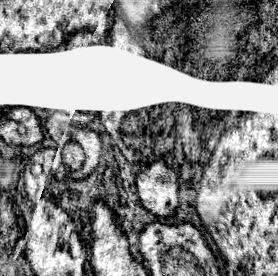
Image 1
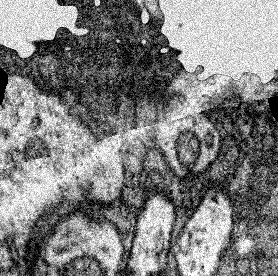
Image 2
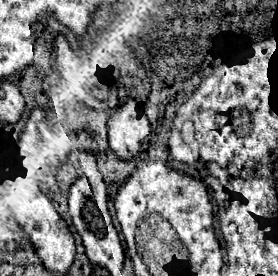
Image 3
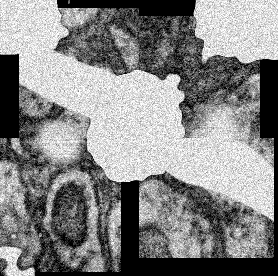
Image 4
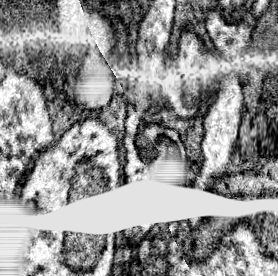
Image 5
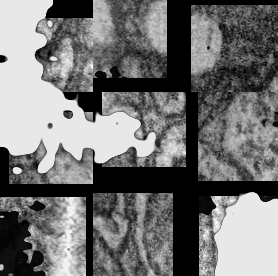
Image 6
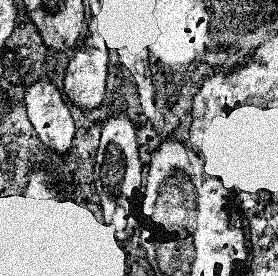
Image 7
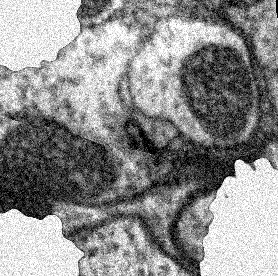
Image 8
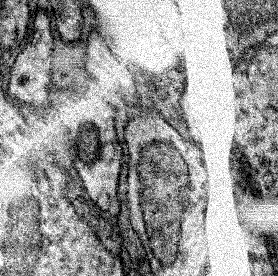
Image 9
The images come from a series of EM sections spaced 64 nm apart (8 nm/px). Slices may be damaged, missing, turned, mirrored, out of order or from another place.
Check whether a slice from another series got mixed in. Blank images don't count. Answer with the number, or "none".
8

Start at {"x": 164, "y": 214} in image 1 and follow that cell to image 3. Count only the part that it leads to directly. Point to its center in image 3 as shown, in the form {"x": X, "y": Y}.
{"x": 130, "y": 131}

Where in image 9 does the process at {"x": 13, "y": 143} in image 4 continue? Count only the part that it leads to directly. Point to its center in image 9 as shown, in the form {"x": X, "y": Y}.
{"x": 31, "y": 71}

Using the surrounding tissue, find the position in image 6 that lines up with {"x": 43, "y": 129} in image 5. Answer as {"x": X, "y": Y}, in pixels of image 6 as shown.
{"x": 229, "y": 145}

